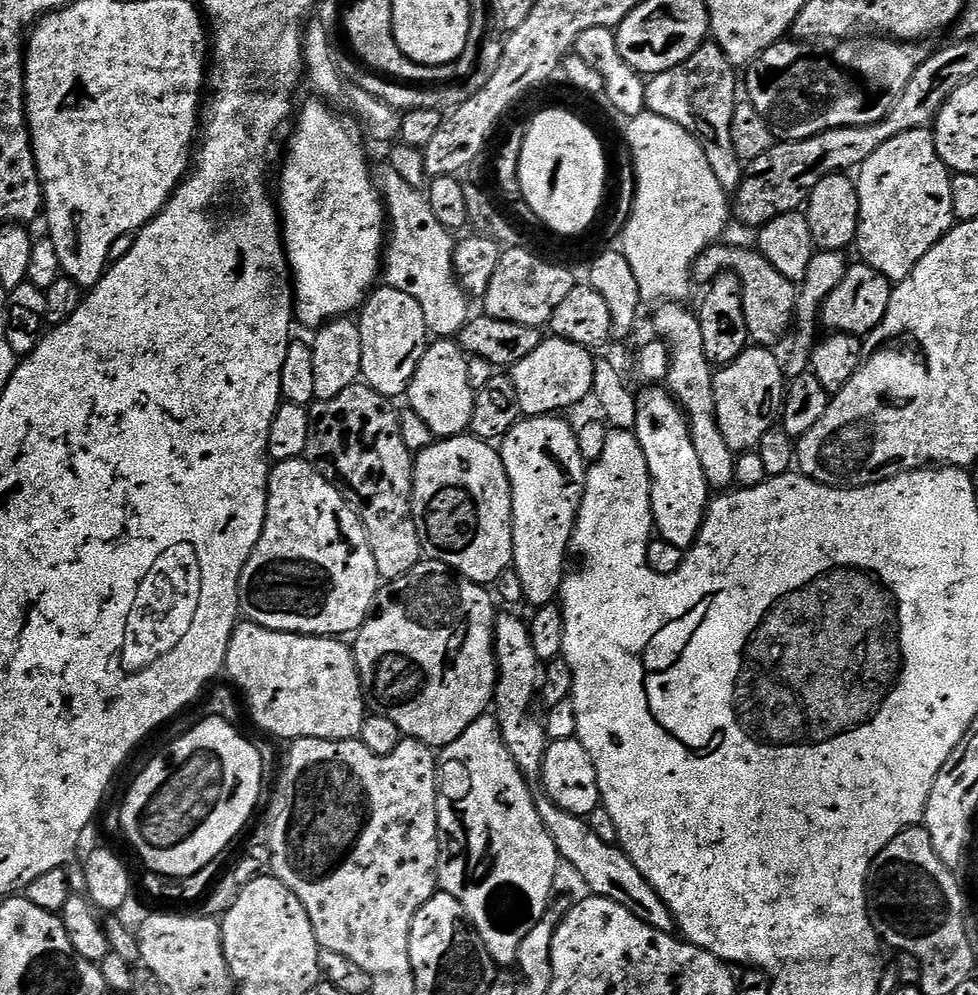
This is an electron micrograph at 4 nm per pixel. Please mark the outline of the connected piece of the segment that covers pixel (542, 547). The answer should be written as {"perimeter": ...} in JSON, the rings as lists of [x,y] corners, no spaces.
{"perimeter":[[[556,414],[522,418],[498,444],[512,491],[512,568],[521,579],[524,600],[532,603],[532,606],[551,604],[559,597],[566,575],[564,563],[568,560],[568,552],[570,556],[572,535],[584,493],[586,462],[582,458],[582,450],[578,450],[573,425],[560,418]]]}

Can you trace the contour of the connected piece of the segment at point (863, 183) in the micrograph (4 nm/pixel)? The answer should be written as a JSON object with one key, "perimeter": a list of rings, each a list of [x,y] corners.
{"perimeter":[[[928,128],[906,130],[906,134],[898,134],[894,138],[890,138],[890,142],[878,146],[878,150],[874,150],[874,154],[870,154],[870,158],[866,158],[866,162],[860,165],[858,175],[855,177],[858,190],[858,230],[854,248],[855,251],[860,251],[859,259],[863,263],[869,264],[874,270],[878,270],[887,280],[899,282],[909,276],[914,270],[914,266],[918,266],[918,262],[922,262],[922,258],[926,258],[928,251],[954,227],[954,201],[950,198],[952,178],[953,173],[942,162],[936,149],[936,137]]]}

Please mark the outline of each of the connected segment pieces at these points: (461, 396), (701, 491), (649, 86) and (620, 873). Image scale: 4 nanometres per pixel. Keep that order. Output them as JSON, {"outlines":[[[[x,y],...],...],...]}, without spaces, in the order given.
{"outlines":[[[[440,338],[429,343],[422,362],[410,382],[406,393],[407,403],[430,426],[433,437],[447,438],[467,433],[472,426],[476,402],[476,389],[470,386],[469,357],[452,338]]],[[[662,386],[643,390],[637,395],[637,416],[632,430],[642,446],[649,468],[653,525],[670,545],[687,550],[700,535],[710,503],[708,479],[695,453],[688,420],[675,397]]],[[[705,42],[694,50],[694,54],[690,54],[690,58],[686,58],[686,62],[678,62],[678,66],[651,77],[644,86],[645,109],[662,118],[670,118],[670,122],[678,122],[678,126],[682,126],[700,143],[706,160],[710,162],[710,170],[714,170],[714,178],[718,178],[729,194],[739,189],[746,171],[738,150],[734,150],[732,133],[738,103],[736,72],[737,69],[716,43]]],[[[547,794],[536,796],[536,809],[542,822],[548,827],[548,833],[554,838],[561,861],[565,865],[569,864],[584,879],[587,891],[591,895],[618,902],[618,906],[626,906],[626,910],[630,910],[634,918],[642,918],[642,922],[646,922],[646,926],[654,926],[654,930],[671,933],[677,931],[676,919],[672,917],[666,902],[662,902],[660,895],[650,886],[650,882],[646,882],[638,866],[630,862],[623,848],[602,842],[602,838],[594,834],[585,817],[564,812]]]]}

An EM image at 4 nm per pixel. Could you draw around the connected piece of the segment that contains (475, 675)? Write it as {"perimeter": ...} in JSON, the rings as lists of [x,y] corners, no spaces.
{"perimeter":[[[421,559],[410,574],[387,581],[376,594],[374,611],[355,633],[354,655],[360,682],[409,740],[443,750],[464,733],[466,726],[493,707],[496,694],[497,601],[483,584],[461,576],[437,560]]]}

